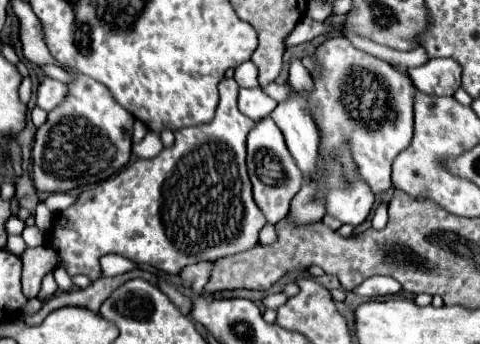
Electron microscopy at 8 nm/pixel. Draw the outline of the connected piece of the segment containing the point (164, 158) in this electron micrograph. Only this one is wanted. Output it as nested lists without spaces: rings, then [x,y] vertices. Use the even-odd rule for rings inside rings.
[[[223,79],[219,83],[217,115],[211,123],[173,131],[175,143],[165,147],[155,159],[135,161],[115,177],[85,187],[75,205],[57,213],[49,233],[49,243],[41,247],[28,247],[20,256],[25,297],[37,297],[45,273],[57,269],[61,263],[65,263],[71,277],[83,273],[95,281],[99,279],[99,259],[107,253],[119,253],[135,263],[149,263],[165,273],[179,275],[179,271],[187,265],[217,261],[255,247],[259,243],[259,231],[267,221],[253,201],[251,181],[245,167],[245,139],[251,127],[255,127],[255,121],[237,109],[237,91],[239,85],[235,79]]]

